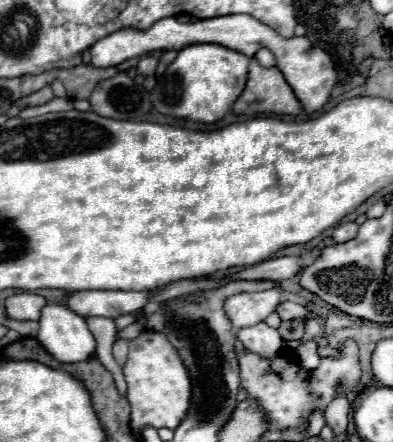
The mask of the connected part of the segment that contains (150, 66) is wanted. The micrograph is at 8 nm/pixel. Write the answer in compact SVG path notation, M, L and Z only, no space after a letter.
M144 56L138 62L138 72L142 76L152 76L156 72L156 66L158 66L158 60L154 56Z

